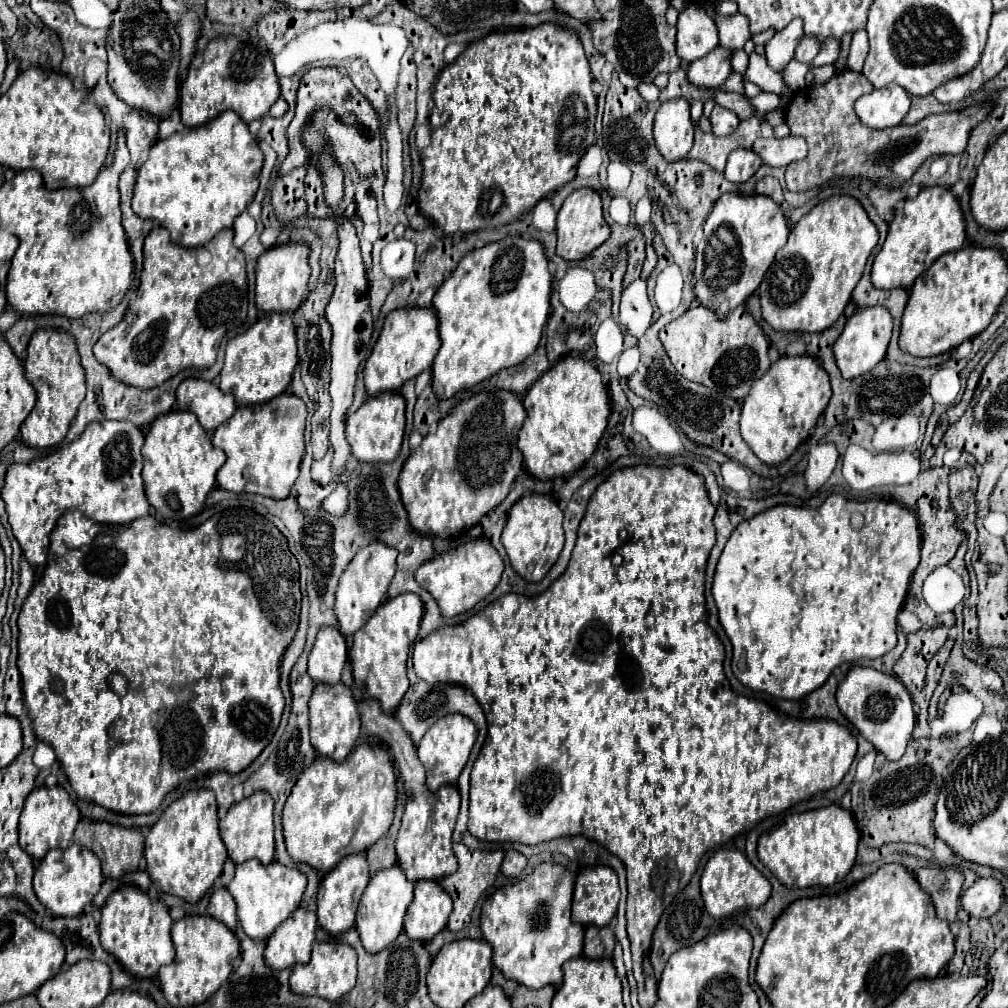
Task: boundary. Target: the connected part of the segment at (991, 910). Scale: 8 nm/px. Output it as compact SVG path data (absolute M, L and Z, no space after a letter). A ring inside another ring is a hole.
M977 878L977 882L963 892L961 906L975 918L991 918L1003 900L1003 886L995 878Z

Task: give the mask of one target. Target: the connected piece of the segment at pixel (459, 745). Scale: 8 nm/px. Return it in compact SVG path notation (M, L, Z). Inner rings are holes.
M463 714L443 716L441 720L437 720L427 730L423 740L417 744L417 752L419 752L419 760L423 762L423 766L427 770L427 788L431 792L437 792L445 784L455 784L457 782L465 762L469 760L469 752L471 752L475 740L477 740L477 728Z

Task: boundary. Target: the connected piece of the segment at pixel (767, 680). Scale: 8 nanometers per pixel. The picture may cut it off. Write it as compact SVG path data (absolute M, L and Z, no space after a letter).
M829 496L821 508L797 508L797 506L775 506L759 516L753 516L751 520L745 520L737 526L737 530L731 534L729 542L725 544L725 550L717 562L715 580L713 580L713 598L719 610L719 622L725 628L731 644L733 644L733 674L749 688L767 692L777 698L785 700L799 700L807 696L809 692L817 690L843 662L859 662L861 658L879 658L895 648L895 622L899 614L899 606L903 606L911 574L919 564L919 546L921 546L921 534L919 534L919 522L913 510L907 510L899 506L897 502L885 502L885 500L869 500L869 502L857 502L847 500L843 496Z

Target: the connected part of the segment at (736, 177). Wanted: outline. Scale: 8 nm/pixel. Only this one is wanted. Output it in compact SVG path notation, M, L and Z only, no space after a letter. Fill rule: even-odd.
M735 150L727 158L723 176L727 176L727 180L731 182L747 182L759 170L761 164L763 162L753 150Z

